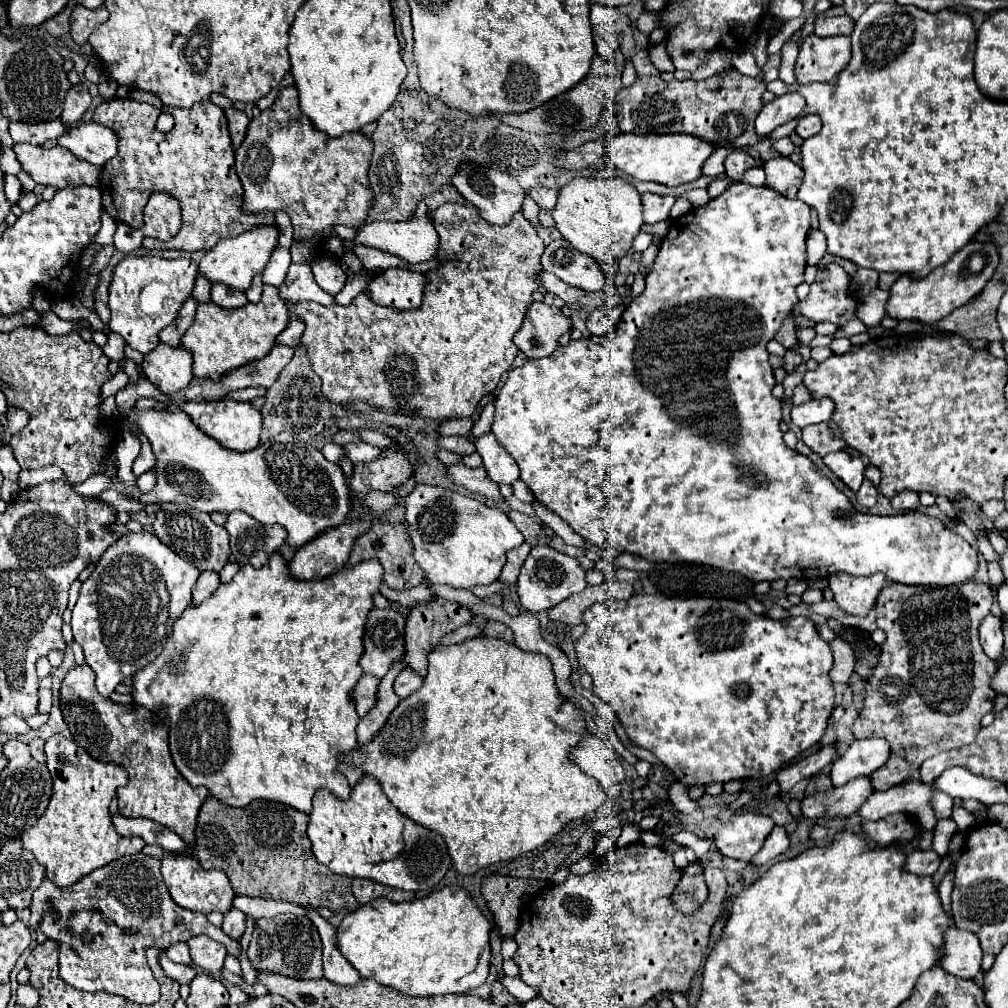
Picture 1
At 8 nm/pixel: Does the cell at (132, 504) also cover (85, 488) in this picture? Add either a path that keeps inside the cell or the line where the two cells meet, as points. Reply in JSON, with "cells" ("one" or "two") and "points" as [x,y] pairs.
{"cells":"two","points":[[96,496],[100,493],[106,492],[108,489],[113,489],[115,492],[118,493],[123,493]]}

